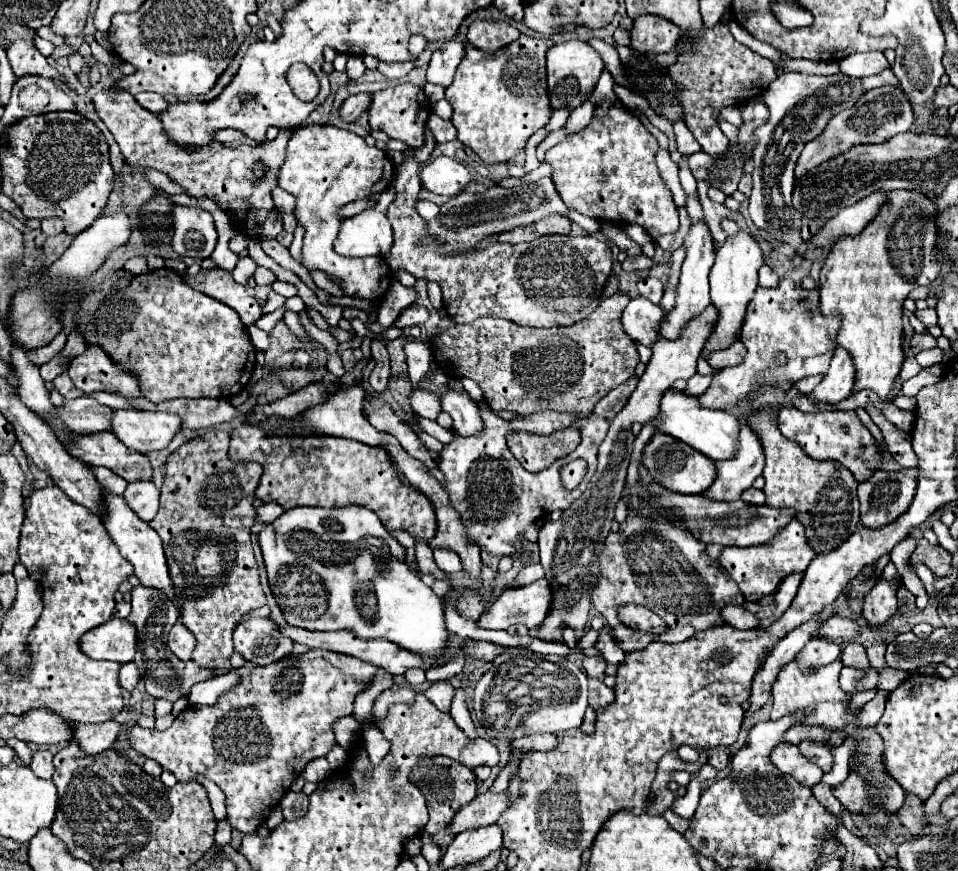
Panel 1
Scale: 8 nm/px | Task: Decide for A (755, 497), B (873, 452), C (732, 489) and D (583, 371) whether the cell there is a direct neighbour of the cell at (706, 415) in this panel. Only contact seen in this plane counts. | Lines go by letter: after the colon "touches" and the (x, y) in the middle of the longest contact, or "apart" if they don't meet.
A: apart
B: apart
C: touches (736, 443)
D: apart

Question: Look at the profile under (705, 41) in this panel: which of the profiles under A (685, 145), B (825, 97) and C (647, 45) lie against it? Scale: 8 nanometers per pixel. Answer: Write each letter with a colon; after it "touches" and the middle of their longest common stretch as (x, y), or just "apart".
A: touches (692, 134)
B: touches (768, 86)
C: touches (677, 41)

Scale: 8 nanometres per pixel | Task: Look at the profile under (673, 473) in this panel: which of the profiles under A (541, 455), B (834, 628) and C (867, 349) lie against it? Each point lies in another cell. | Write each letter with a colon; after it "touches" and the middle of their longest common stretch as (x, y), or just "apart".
A: apart
B: apart
C: apart

